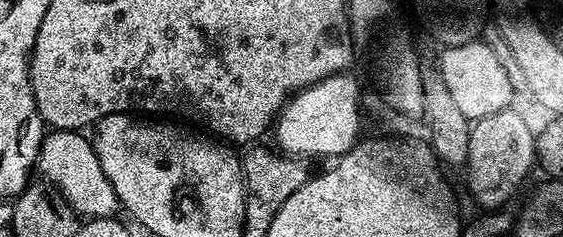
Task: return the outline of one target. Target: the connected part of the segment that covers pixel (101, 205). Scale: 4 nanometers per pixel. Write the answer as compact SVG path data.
M53 130L46 133L45 141L37 157L36 169L48 185L60 190L65 199L73 205L78 215L86 219L111 218L118 213L119 203L111 180L99 164L94 143L85 139L84 133L76 130Z

